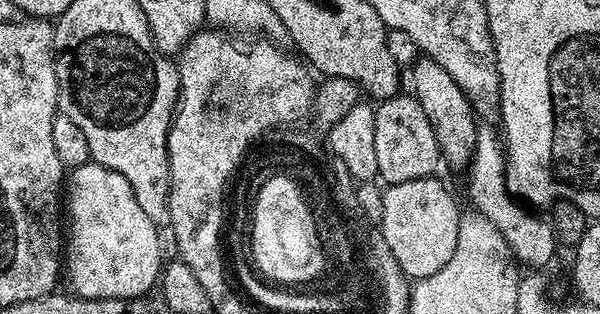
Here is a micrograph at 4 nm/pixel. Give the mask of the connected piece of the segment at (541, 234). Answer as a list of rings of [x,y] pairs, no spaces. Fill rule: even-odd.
[[[482,121],[476,130],[476,146],[473,160],[467,170],[469,174],[469,196],[476,213],[483,215],[495,224],[499,233],[507,240],[514,257],[529,268],[545,268],[559,248],[555,229],[550,221],[533,216],[509,192],[506,186],[507,156],[504,152],[503,140],[494,123]]]

